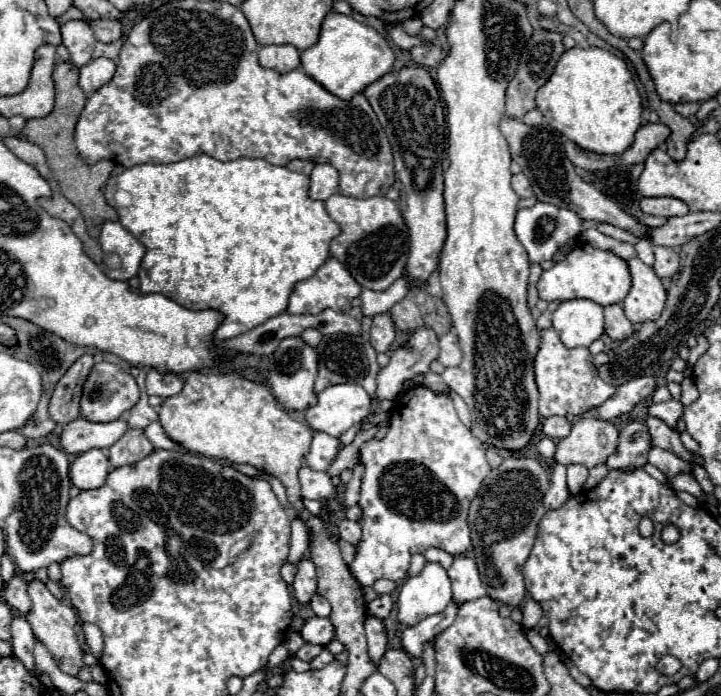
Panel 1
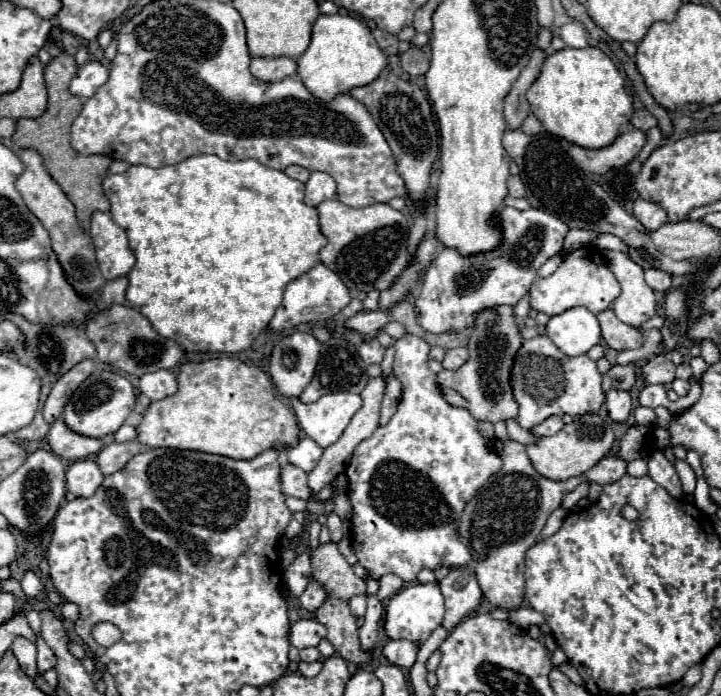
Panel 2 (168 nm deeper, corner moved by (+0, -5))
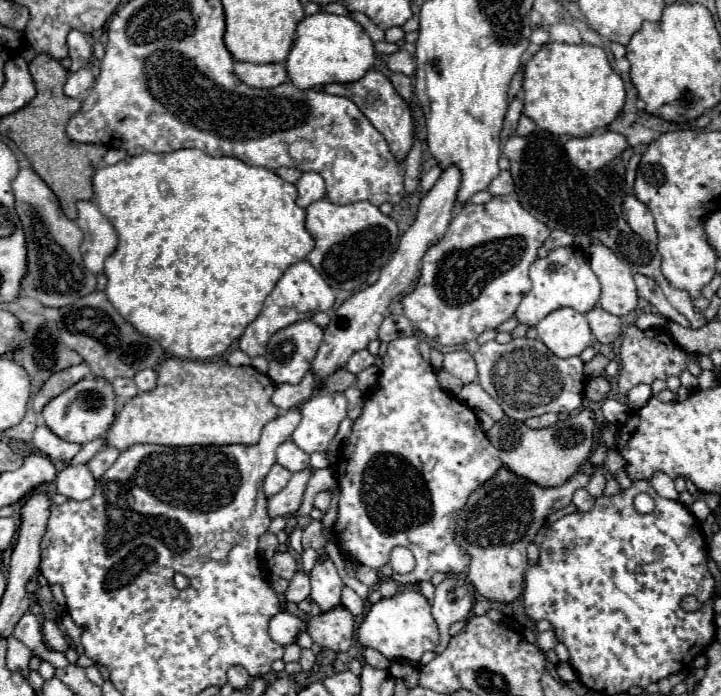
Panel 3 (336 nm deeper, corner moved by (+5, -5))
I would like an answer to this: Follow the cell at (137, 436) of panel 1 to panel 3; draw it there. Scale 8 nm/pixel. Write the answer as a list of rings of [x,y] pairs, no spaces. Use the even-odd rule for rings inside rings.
[[[106,446],[102,452],[98,452],[98,454],[88,462],[88,468],[90,468],[92,476],[94,476],[94,478],[100,478],[100,476],[116,462],[118,454],[120,454],[120,450],[112,448],[112,446]]]

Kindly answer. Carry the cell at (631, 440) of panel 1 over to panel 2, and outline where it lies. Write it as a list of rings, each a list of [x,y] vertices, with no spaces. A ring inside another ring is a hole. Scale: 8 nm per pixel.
[[[503,422],[495,424],[495,436],[503,438],[505,442],[503,468],[487,480],[489,484],[485,484],[471,498],[471,502],[467,502],[459,522],[459,534],[473,556],[475,574],[483,596],[497,608],[515,610],[523,602],[525,594],[525,552],[537,542],[537,536],[545,526],[549,514],[559,508],[565,494],[569,494],[569,490],[575,490],[581,482],[597,482],[601,486],[617,482],[627,472],[627,462],[617,456],[607,456],[581,476],[569,478],[565,482],[555,482],[541,476],[531,466],[523,444],[515,440],[505,440],[507,430]]]

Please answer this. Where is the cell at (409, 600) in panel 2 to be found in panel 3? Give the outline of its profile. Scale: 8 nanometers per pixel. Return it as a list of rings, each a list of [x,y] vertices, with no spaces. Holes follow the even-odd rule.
[[[402,590],[392,598],[382,598],[366,614],[358,628],[358,640],[366,648],[376,648],[390,660],[420,662],[422,654],[438,644],[438,628],[430,614],[430,600],[422,592]]]

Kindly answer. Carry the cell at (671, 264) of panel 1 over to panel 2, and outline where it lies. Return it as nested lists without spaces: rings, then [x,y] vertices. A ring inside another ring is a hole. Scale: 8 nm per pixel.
[[[651,268],[645,272],[645,282],[655,291],[666,292],[672,286],[672,277],[661,270]]]

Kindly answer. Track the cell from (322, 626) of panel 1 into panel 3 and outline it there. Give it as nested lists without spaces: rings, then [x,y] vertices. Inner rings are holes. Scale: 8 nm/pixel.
[[[280,612],[270,620],[270,636],[276,644],[280,646],[288,646],[294,644],[298,634],[306,630],[306,622],[290,612]]]

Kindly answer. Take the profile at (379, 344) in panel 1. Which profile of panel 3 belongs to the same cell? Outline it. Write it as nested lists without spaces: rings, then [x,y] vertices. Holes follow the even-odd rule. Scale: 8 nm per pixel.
[[[358,350],[358,352],[354,352],[354,354],[350,356],[346,368],[352,370],[354,374],[360,374],[364,368],[372,366],[374,362],[376,362],[376,356],[372,356],[368,350]]]

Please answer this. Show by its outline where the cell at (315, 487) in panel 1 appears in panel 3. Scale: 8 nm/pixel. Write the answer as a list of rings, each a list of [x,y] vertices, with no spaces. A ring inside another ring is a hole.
[[[274,464],[272,470],[268,472],[266,480],[264,480],[264,492],[266,492],[266,496],[274,496],[274,494],[278,494],[278,492],[288,484],[290,476],[292,476],[292,474],[290,474],[284,466]]]

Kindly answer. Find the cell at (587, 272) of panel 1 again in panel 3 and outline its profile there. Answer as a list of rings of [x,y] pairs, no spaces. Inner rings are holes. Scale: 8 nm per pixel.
[[[576,246],[556,248],[550,252],[548,258],[538,258],[530,266],[530,280],[532,280],[532,290],[524,296],[524,300],[520,302],[520,306],[516,310],[516,318],[522,324],[536,326],[544,316],[548,316],[550,312],[564,308],[564,306],[574,308],[580,314],[586,314],[598,306],[600,282],[598,282],[596,274],[592,272],[586,254]]]

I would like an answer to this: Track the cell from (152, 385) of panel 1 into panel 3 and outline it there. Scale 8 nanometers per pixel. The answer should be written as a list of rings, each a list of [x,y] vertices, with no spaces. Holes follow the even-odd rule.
[[[142,370],[140,374],[134,376],[134,382],[136,382],[140,392],[150,392],[152,388],[156,388],[156,372],[154,370]]]

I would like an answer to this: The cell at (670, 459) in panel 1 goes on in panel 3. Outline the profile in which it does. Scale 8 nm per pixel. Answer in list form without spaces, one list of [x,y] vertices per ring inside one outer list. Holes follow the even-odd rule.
[[[654,472],[652,478],[650,478],[650,482],[652,482],[654,490],[656,490],[662,498],[678,500],[680,492],[674,488],[674,480],[672,480],[668,474],[664,474],[664,472]]]

